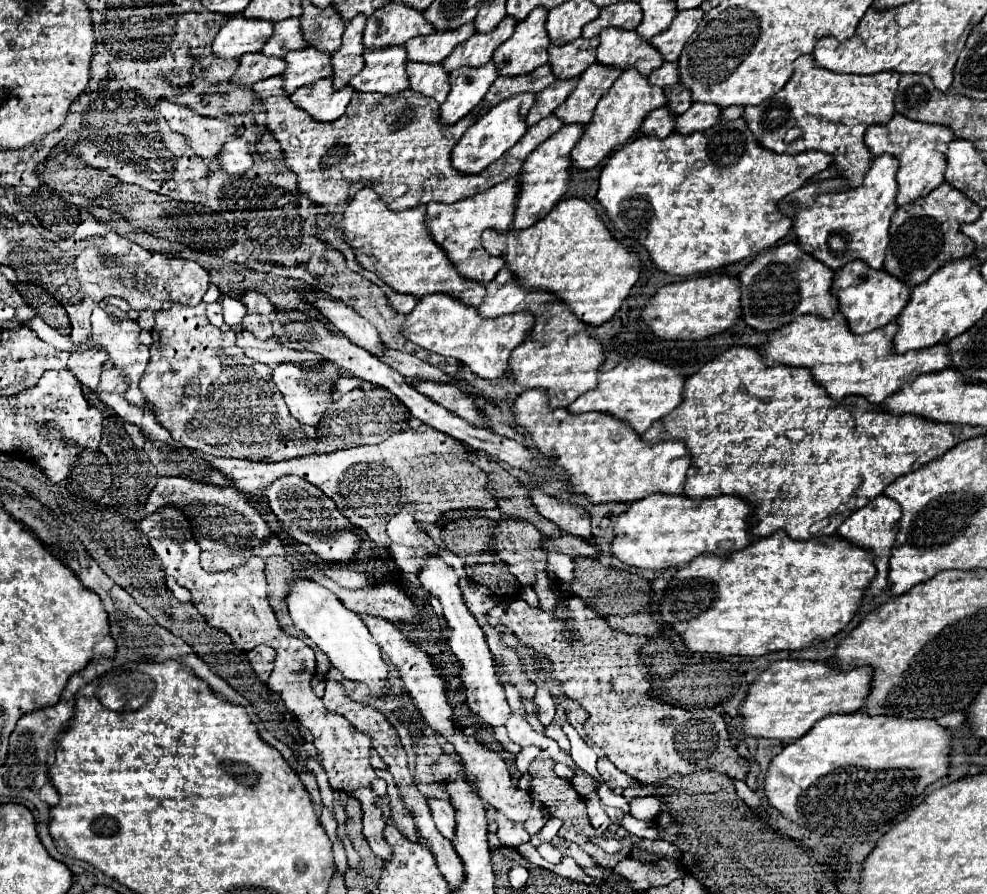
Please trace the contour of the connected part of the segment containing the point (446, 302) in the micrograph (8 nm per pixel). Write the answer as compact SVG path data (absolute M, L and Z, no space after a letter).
M426 295L426 299L420 299L414 311L406 315L400 333L422 349L460 361L480 379L496 379L504 375L510 353L526 339L532 323L534 319L528 313L484 319L478 315L476 307L466 307L450 295Z

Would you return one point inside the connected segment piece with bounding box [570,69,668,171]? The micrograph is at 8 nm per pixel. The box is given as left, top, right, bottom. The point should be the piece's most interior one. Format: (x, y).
(619, 114)

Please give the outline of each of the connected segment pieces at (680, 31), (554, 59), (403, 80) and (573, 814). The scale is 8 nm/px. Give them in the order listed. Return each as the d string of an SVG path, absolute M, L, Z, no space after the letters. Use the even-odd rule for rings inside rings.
M702 9L680 11L680 13L674 17L672 25L670 25L664 33L654 35L648 43L654 45L654 47L662 53L664 61L672 61L672 63L674 63L674 61L678 61L682 47L686 45L688 37L696 31L696 27L698 27L698 23L702 21L702 17L704 17Z
M578 37L576 41L562 47L550 45L548 65L552 67L552 73L558 79L576 79L592 63L596 63L596 49L598 49L598 37L592 37L592 39Z
M386 47L382 51L364 51L364 69L350 79L354 91L394 95L408 89L404 47Z
M541 752L530 764L528 772L532 776L532 785L530 785L532 795L544 805L544 809L548 811L548 815L560 817L560 819L564 821L562 829L558 831L558 835L560 835L562 839L568 839L568 841L578 843L578 845L580 845L598 865L602 865L602 867L614 867L618 861L622 861L624 857L630 855L630 851L632 851L632 841L630 841L628 837L624 837L624 847L622 847L622 851L616 851L616 853L606 853L604 849L600 849L600 847L592 841L592 839L596 837L596 831L594 831L594 827L590 825L584 797L574 791L574 787L572 787L570 781L556 777L554 772L554 759L552 759L550 755ZM546 773L550 773L550 775L546 775Z

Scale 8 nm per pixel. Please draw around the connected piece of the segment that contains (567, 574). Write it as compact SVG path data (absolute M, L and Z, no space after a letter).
M550 551L548 553L548 567L546 571L556 577L560 583L568 583L572 581L572 557L558 553L558 551Z

